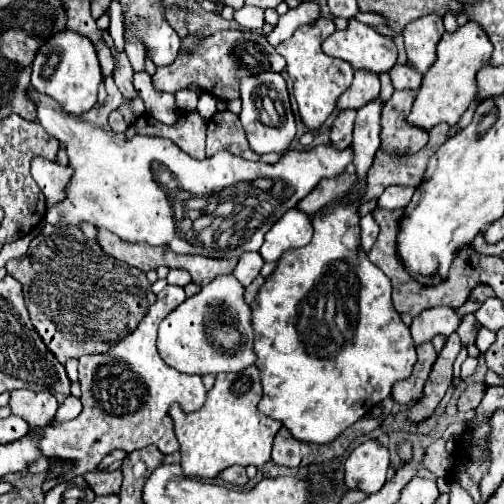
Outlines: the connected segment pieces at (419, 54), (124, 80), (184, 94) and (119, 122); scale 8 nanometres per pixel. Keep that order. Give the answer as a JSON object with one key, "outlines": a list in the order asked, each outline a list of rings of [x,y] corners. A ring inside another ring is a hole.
{"outlines":[[[[430,13],[410,21],[402,35],[406,47],[406,63],[418,73],[426,73],[436,61],[436,45],[444,33],[442,17]]],[[[112,49],[112,53],[114,53],[114,57],[118,59],[118,69],[114,71],[114,81],[116,81],[118,89],[120,89],[120,93],[124,95],[124,99],[130,101],[130,99],[138,97],[138,95],[136,95],[136,89],[134,89],[134,85],[132,85],[132,75],[134,75],[132,65],[130,65],[126,53],[116,53],[116,49]]],[[[182,89],[182,91],[176,93],[176,105],[182,111],[194,111],[196,103],[198,103],[198,95],[194,91],[190,91],[190,89]]],[[[112,111],[112,113],[110,113],[108,125],[110,125],[110,129],[116,131],[116,133],[124,133],[124,131],[128,129],[128,125],[126,125],[126,121],[124,121],[124,117],[122,117],[120,111]]]]}

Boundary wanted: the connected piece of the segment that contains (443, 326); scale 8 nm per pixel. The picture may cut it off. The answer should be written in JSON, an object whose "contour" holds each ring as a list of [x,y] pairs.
{"contour":[[[449,307],[428,309],[412,321],[412,325],[410,325],[412,339],[416,345],[422,345],[422,343],[432,341],[432,337],[436,337],[436,335],[448,337],[448,335],[456,333],[461,318],[462,315]]]}

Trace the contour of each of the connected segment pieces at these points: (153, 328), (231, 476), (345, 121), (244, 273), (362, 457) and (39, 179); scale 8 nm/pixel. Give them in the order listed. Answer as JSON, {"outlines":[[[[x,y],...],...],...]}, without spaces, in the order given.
{"outlines":[[[[166,285],[156,295],[156,303],[148,309],[132,335],[106,353],[84,355],[78,359],[82,387],[80,401],[84,405],[82,413],[64,423],[52,419],[40,429],[40,451],[50,459],[58,457],[70,461],[72,470],[60,479],[46,481],[42,486],[44,493],[60,483],[69,483],[76,475],[94,471],[100,459],[114,449],[132,453],[146,445],[156,445],[164,455],[180,449],[172,429],[172,419],[168,417],[168,407],[180,403],[184,413],[198,411],[206,401],[206,389],[200,375],[184,375],[160,359],[156,335],[160,321],[184,299],[186,295],[182,287]]],[[[232,465],[232,467],[224,469],[222,475],[220,475],[220,479],[226,481],[226,483],[230,483],[230,485],[238,485],[238,487],[242,487],[242,485],[248,483],[248,479],[244,477],[244,467],[238,467],[238,465]]],[[[348,109],[336,117],[330,129],[330,143],[334,149],[346,149],[352,141],[352,127],[354,127],[356,111]]],[[[256,251],[244,253],[244,255],[240,257],[236,269],[232,271],[232,275],[236,275],[238,281],[240,281],[244,287],[248,287],[248,285],[252,283],[252,279],[260,273],[262,265],[264,265],[264,261],[262,261],[260,253],[256,253]]],[[[366,441],[358,445],[344,463],[344,485],[350,491],[376,493],[386,483],[386,471],[390,465],[388,449],[378,441]]],[[[34,157],[32,177],[42,189],[46,197],[46,205],[52,207],[64,199],[64,189],[68,187],[68,181],[72,179],[72,167],[70,165],[62,167],[44,157]]]]}

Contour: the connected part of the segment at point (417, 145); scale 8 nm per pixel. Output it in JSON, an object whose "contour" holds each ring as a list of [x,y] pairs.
{"contour":[[[394,91],[394,95],[388,99],[388,103],[382,109],[380,149],[388,155],[416,153],[428,141],[428,133],[424,129],[416,129],[414,125],[406,123],[406,115],[412,109],[412,101],[414,101],[414,91]]]}

